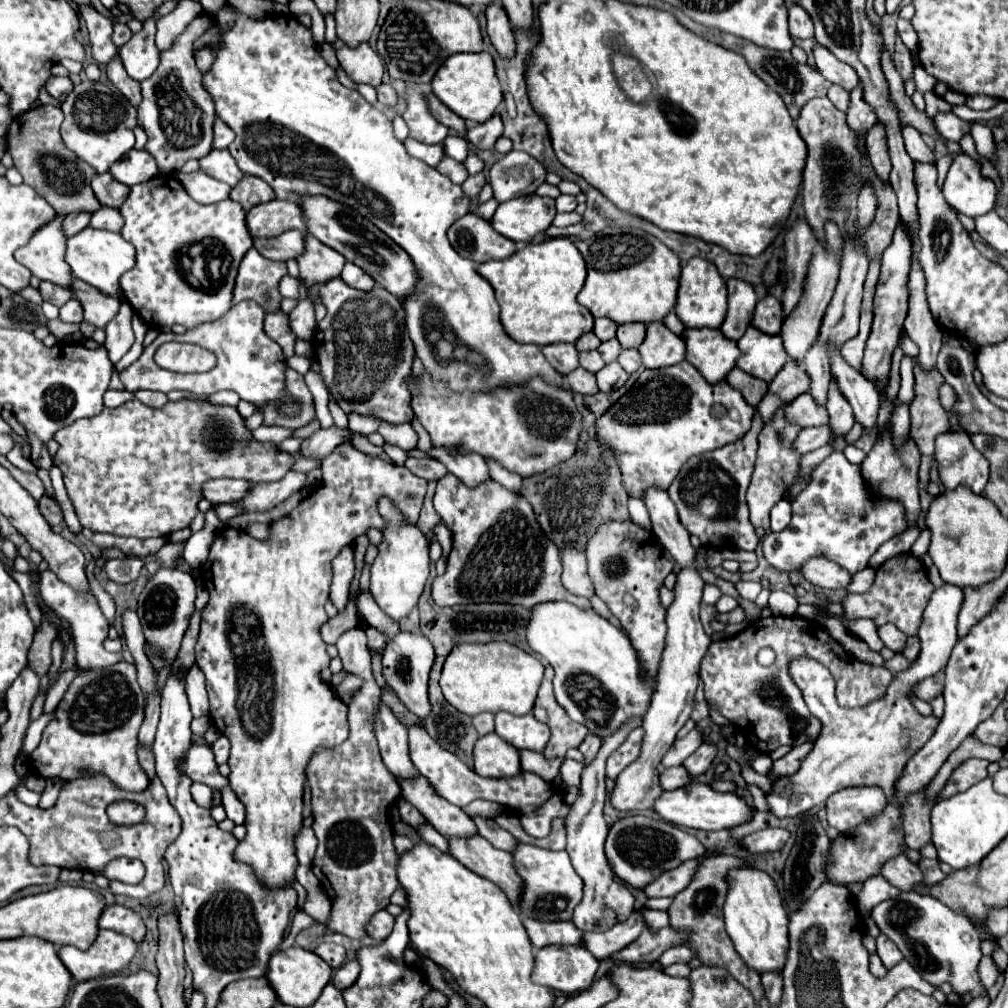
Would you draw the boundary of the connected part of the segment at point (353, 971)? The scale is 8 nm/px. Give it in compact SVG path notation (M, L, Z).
M341 966L333 976L333 984L339 990L345 990L347 986L351 986L355 982L357 976L359 976L359 966Z

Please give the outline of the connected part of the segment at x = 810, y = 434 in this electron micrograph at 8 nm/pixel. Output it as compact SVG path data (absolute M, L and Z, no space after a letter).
M827 424L825 426L815 426L815 428L805 428L795 438L793 448L799 454L807 454L807 452L813 452L813 450L825 446L829 442L829 438L833 438L833 434L831 434L831 428Z

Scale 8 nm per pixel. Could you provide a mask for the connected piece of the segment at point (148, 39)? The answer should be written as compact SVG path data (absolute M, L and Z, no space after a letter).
M169 1L162 4L155 12L155 16L143 22L143 28L131 36L131 40L121 46L119 56L123 60L123 66L127 74L141 82L149 78L157 66L159 66L159 50L155 46L155 22L158 18L171 12L177 1Z

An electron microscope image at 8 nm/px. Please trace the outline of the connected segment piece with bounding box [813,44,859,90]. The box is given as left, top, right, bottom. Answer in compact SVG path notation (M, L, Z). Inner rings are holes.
M815 44L815 46L813 46L813 56L815 56L815 66L817 66L817 70L819 70L829 82L843 86L845 90L851 90L851 88L859 82L857 72L855 72L849 64L841 62L839 58L835 58L833 52L827 50L827 48L823 48L821 44Z

